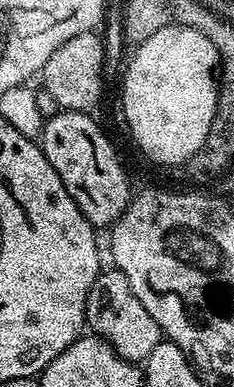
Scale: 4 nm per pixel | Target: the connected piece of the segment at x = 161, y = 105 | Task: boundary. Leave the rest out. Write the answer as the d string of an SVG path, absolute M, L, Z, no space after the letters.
M165 25L135 47L124 74L124 118L136 146L160 166L183 167L200 151L216 115L218 59L214 44L192 27Z

